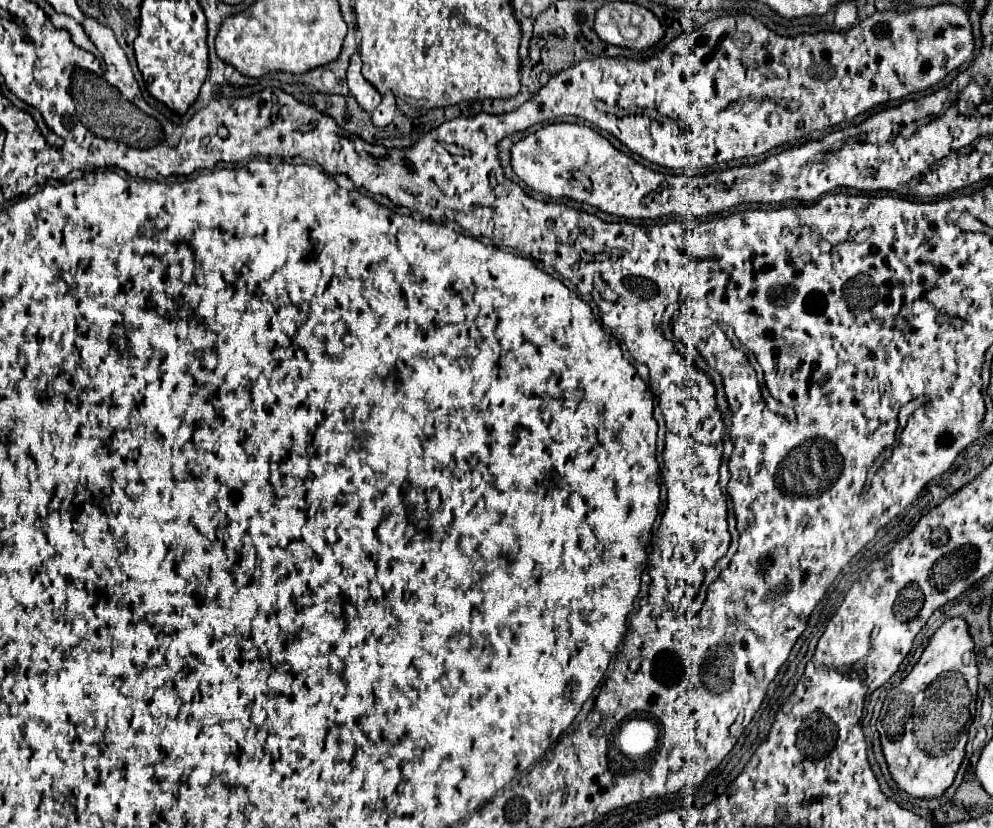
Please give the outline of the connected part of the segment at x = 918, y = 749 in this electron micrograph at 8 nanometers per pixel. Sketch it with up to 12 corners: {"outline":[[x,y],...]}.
{"outline":[[933,634],[877,718],[893,780],[933,798],[965,756],[973,638]]}

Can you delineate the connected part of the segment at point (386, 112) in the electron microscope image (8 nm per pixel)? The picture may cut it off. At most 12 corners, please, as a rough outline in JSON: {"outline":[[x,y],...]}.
{"outline":[[393,92],[383,94],[371,114],[375,126],[387,126],[397,112]]}

